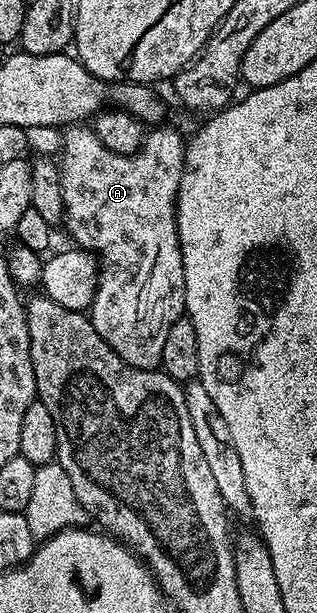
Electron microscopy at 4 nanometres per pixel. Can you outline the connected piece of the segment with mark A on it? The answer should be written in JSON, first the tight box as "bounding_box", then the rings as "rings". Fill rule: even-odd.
{"bounding_box":[57,124,187,369],"rings":[[[73,124],[62,129],[63,157],[57,160],[65,198],[65,229],[78,247],[94,254],[100,263],[99,285],[89,309],[93,326],[129,366],[153,369],[161,365],[161,350],[169,326],[184,315],[187,306],[185,266],[175,217],[175,199],[181,186],[187,146],[185,136],[177,129],[159,127],[163,126],[152,127],[155,129],[146,133],[140,151],[126,156],[101,146],[94,127]]]}

